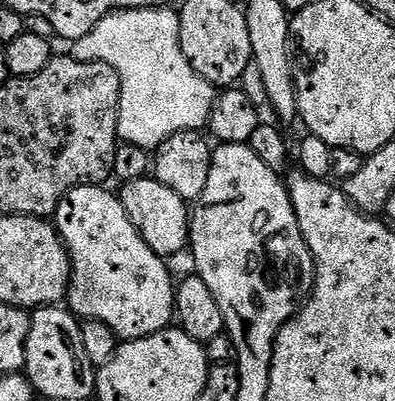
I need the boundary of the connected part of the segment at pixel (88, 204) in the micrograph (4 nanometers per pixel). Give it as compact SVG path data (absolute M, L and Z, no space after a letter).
M92 185L90 187L74 187L59 203L59 208L55 210L53 222L59 231L59 236L63 239L63 244L67 247L67 252L71 255L71 288L67 290L66 306L72 315L80 320L96 319L105 325L109 325L109 329L113 329L113 333L119 336L120 340L140 339L141 337L149 337L158 331L168 330L170 321L172 322L175 315L175 288L176 284L171 283L171 275L167 272L164 256L153 253L153 249L149 249L149 245L145 245L145 241L141 237L141 233L133 225L133 221L129 217L129 213L125 209L122 198L118 194L115 195L103 185Z

